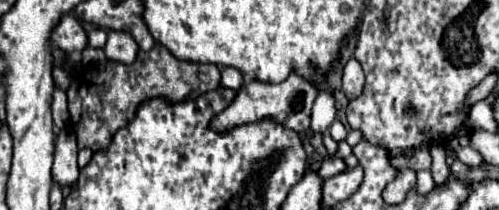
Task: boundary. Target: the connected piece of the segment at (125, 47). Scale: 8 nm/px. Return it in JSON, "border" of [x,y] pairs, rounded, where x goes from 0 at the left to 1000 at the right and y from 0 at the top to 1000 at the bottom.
{"border":[[[218,152],[218,190],[210,219],[210,257],[218,286],[238,286],[246,305],[263,305],[275,267],[279,219],[255,152]]]}

